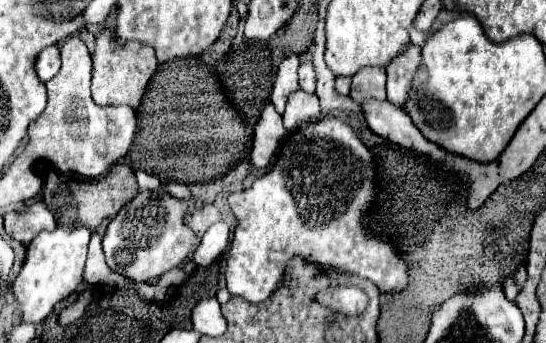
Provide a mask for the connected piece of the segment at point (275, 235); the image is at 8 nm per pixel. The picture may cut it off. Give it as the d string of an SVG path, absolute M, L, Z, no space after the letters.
M325 115L317 121L291 133L277 155L273 167L253 181L249 189L229 195L229 205L237 217L235 235L227 261L227 289L231 295L241 295L249 303L265 301L281 283L285 265L293 255L303 255L307 261L331 267L341 273L355 273L373 281L381 291L401 291L407 287L407 265L395 253L393 245L381 241L367 231L367 209L375 201L373 155L341 117Z

